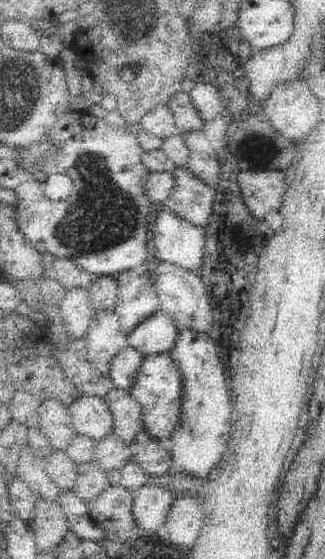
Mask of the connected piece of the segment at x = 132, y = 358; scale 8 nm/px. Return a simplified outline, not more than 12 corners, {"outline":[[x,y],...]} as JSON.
{"outline":[[129,345],[113,356],[112,387],[129,391],[137,379],[143,354]]}

